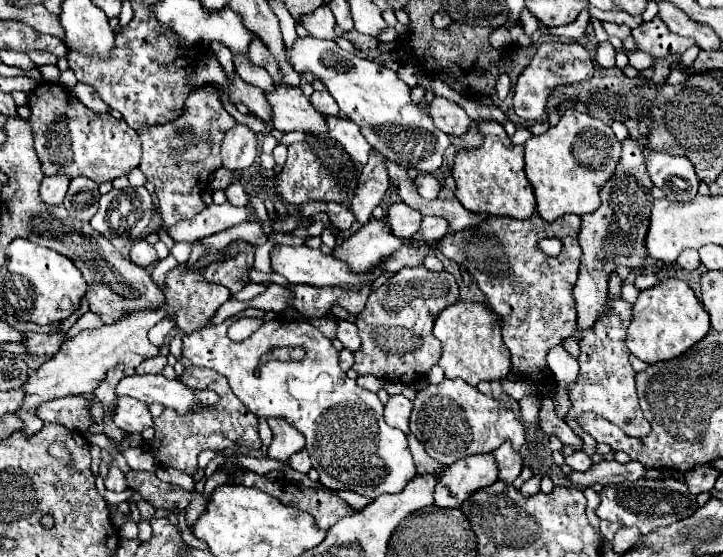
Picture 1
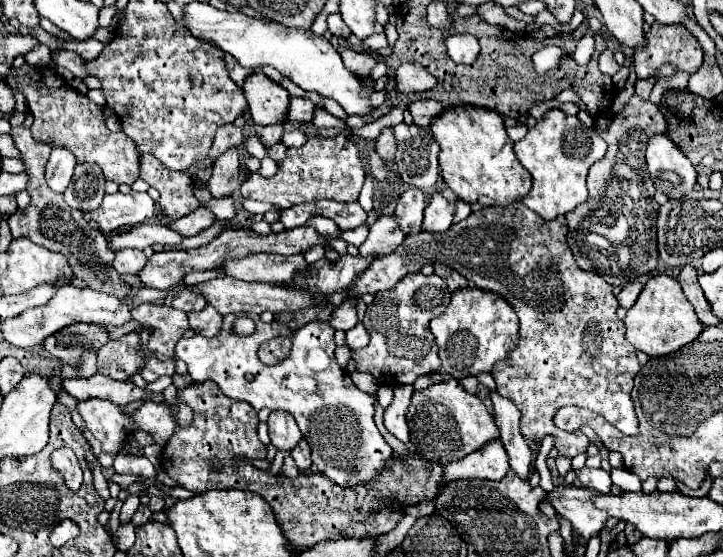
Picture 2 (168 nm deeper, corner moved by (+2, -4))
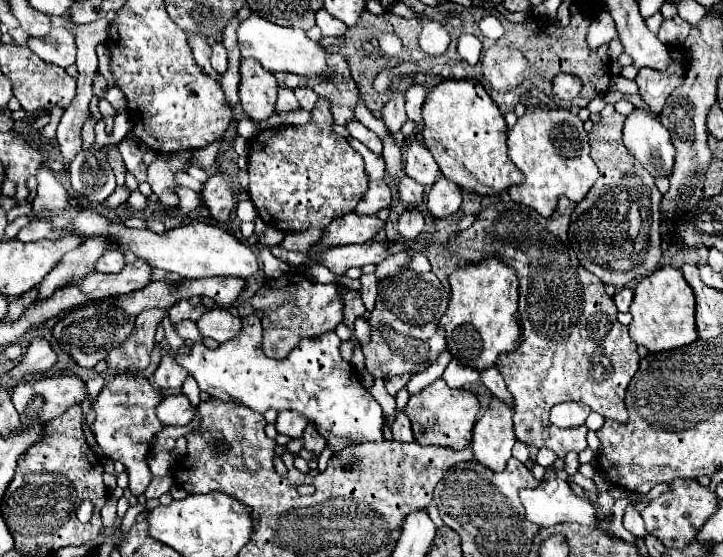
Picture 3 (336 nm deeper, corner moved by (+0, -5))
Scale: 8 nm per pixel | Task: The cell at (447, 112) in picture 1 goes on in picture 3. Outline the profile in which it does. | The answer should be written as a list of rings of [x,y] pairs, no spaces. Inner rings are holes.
[[[410,85],[406,89],[406,113],[408,119],[412,119],[418,127],[422,127],[422,105],[426,99],[426,87],[422,85]]]

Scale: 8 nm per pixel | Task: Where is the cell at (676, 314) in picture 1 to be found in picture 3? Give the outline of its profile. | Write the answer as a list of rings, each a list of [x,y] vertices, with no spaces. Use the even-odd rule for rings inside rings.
[[[664,265],[656,269],[652,275],[638,281],[634,287],[634,301],[630,305],[632,323],[630,337],[640,345],[646,345],[650,351],[666,351],[688,345],[696,341],[696,321],[694,321],[694,293],[686,283],[680,269]]]

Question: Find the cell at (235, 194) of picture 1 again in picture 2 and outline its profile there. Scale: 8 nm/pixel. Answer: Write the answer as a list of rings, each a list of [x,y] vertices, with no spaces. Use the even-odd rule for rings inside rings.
[[[224,196],[224,198],[212,198],[210,202],[204,204],[206,208],[210,208],[218,220],[232,220],[236,216],[236,202],[232,196]]]

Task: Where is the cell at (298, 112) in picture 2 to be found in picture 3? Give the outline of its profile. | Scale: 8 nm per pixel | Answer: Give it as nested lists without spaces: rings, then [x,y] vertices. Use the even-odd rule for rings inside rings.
[[[280,87],[280,89],[278,89],[276,111],[296,111],[296,109],[300,109],[300,107],[298,107],[298,101],[296,101],[292,89],[288,89],[288,87]]]

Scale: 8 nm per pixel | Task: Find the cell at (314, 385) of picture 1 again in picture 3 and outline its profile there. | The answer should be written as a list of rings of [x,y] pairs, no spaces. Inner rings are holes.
[[[250,315],[242,321],[242,333],[226,343],[222,343],[218,349],[208,349],[202,343],[194,343],[192,355],[182,357],[178,355],[176,361],[182,365],[198,383],[200,391],[206,391],[208,395],[220,399],[220,401],[236,401],[252,411],[266,413],[268,409],[292,409],[302,415],[306,415],[320,431],[320,435],[326,439],[326,445],[332,447],[334,455],[340,453],[346,445],[366,443],[366,441],[382,441],[382,425],[384,415],[376,399],[370,395],[370,391],[360,383],[354,369],[342,359],[340,351],[340,339],[334,331],[324,333],[316,339],[304,339],[298,349],[294,349],[286,359],[268,359],[262,351],[262,325],[256,315]]]

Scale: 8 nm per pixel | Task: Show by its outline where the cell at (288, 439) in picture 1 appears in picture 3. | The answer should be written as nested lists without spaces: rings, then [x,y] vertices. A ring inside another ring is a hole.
[[[280,411],[278,421],[276,421],[278,433],[288,435],[292,439],[300,439],[306,425],[308,425],[308,419],[298,411]]]

